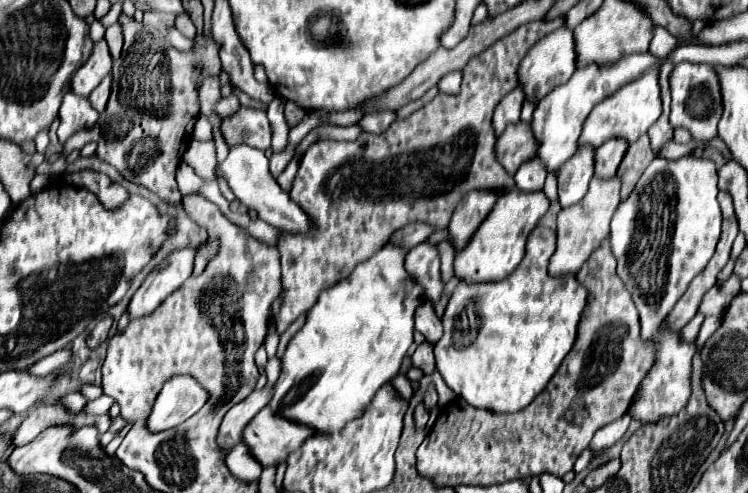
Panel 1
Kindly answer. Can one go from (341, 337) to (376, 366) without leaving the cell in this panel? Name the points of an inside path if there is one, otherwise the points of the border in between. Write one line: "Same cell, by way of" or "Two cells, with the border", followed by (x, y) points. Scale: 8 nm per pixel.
Same cell, by way of (357, 355)

